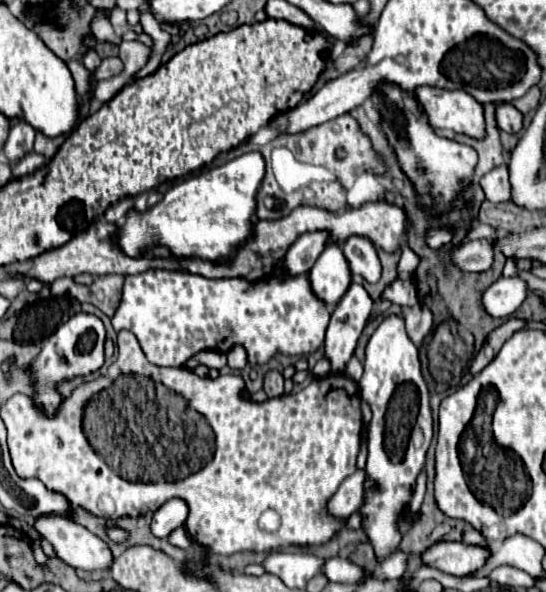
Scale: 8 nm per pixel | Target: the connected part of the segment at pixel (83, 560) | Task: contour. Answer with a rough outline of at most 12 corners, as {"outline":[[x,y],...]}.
{"outline":[[63,517],[37,519],[35,529],[71,567],[105,571],[111,549]]}

